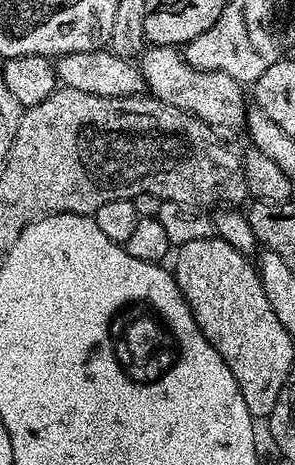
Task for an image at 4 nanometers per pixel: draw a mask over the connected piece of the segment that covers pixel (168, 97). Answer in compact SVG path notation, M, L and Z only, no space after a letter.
M155 45L144 47L138 66L144 75L145 88L163 103L190 112L204 123L209 123L213 129L245 126L245 88L238 81L234 81L234 77L226 77L224 71L199 71L184 60L183 54L177 48Z

